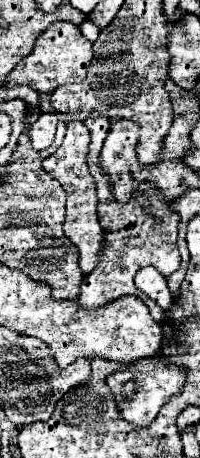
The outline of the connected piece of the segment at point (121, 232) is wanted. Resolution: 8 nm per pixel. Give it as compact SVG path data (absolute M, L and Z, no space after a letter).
M91 112L83 124L91 130L91 148L89 148L89 156L87 156L87 166L89 172L95 180L97 186L97 214L99 214L99 224L105 232L105 242L101 246L101 256L97 266L93 268L93 272L89 272L83 278L81 284L81 294L79 294L79 304L83 308L99 308L103 304L109 304L121 296L137 296L141 298L149 310L151 316L155 320L163 318L163 310L151 302L151 298L147 298L143 292L139 292L133 284L133 276L145 268L145 266L153 266L157 268L163 276L171 276L179 264L181 264L181 256L177 250L177 214L171 212L171 206L165 204L165 200L161 200L161 192L155 192L153 184L139 184L139 190L133 200L129 200L127 204L117 204L117 200L113 200L111 192L109 192L109 184L105 184L105 178L101 176L101 168L99 168L99 150L103 146L103 140L107 138L107 124L109 120L105 120L105 116L101 116L99 112Z

